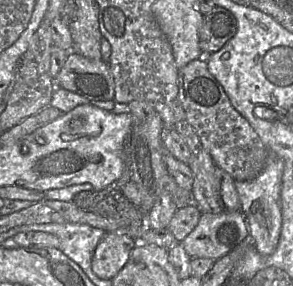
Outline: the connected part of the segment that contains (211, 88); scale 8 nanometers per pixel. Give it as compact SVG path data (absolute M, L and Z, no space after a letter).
M207 55L192 60L178 72L179 101L189 124L215 165L235 181L254 179L264 168L268 152L249 122L232 106L222 85L209 72Z

